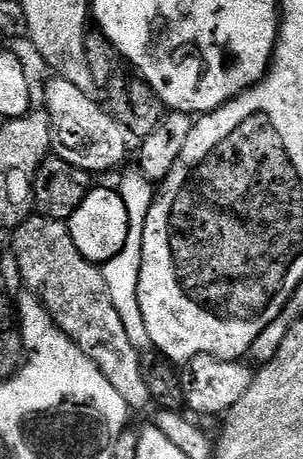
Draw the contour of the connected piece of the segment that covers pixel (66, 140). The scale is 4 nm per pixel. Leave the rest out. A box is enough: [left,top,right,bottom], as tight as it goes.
[44,76,127,176]

